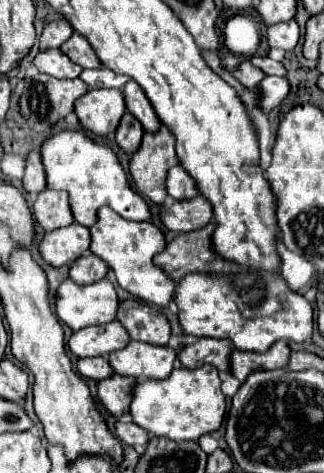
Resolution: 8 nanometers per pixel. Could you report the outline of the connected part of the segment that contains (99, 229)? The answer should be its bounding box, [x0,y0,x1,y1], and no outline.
[91,206,175,308]

